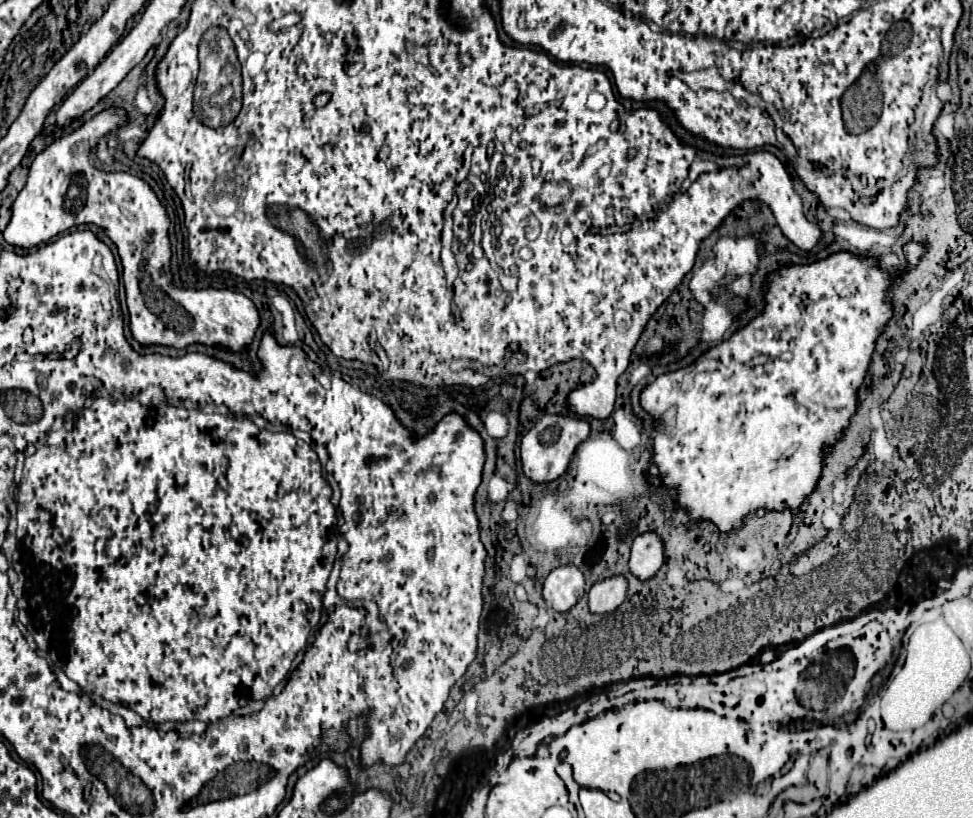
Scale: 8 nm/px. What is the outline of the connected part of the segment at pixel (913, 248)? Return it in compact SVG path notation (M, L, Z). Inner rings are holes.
M909 242L909 244L903 246L903 250L905 250L905 256L907 256L909 268L917 266L917 262L919 262L919 258L921 258L921 254L923 254L923 246L917 244L917 242Z

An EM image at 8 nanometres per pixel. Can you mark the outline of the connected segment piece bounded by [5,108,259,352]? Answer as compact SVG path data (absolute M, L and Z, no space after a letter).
M123 108L103 110L81 128L55 138L37 154L29 168L27 184L13 202L13 216L5 228L5 240L19 248L33 248L73 228L73 222L79 226L83 222L99 224L117 244L125 268L123 284L131 314L131 334L139 344L185 348L203 342L241 352L245 344L251 344L259 328L255 304L247 296L231 290L177 288L171 276L169 216L153 188L139 176L105 172L93 166L91 150L103 136L125 124L127 112Z

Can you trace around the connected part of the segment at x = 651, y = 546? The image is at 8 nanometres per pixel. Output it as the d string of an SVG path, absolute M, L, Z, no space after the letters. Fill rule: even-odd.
M645 532L637 536L631 546L631 572L641 580L651 578L663 566L663 550L665 546L657 532Z

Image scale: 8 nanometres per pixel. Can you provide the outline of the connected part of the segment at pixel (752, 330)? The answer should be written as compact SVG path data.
M839 252L829 256L827 260L815 262L810 265L791 265L781 268L778 272L766 277L763 285L765 293L765 312L755 318L751 324L735 332L729 340L721 342L717 348L711 348L705 352L695 362L683 370L677 370L673 374L665 374L655 378L641 394L641 404L647 412L651 412L655 418L663 418L667 410L673 410L673 424L671 428L659 426L659 434L653 442L655 456L653 462L657 466L657 474L661 476L663 484L667 488L677 490L677 502L683 506L691 518L699 520L711 520L721 532L731 532L733 528L741 528L741 520L759 510L759 508L769 508L769 510L783 510L785 506L799 508L799 504L815 490L817 480L821 476L821 462L823 462L823 446L835 444L841 438L843 428L849 426L849 418L855 414L857 408L857 390L867 376L867 368L871 362L871 354L875 348L875 340L881 334L883 326L891 318L891 304L889 304L889 288L893 286L897 274L887 274L885 270L879 268L875 258L861 258L861 256L851 256L849 252Z

